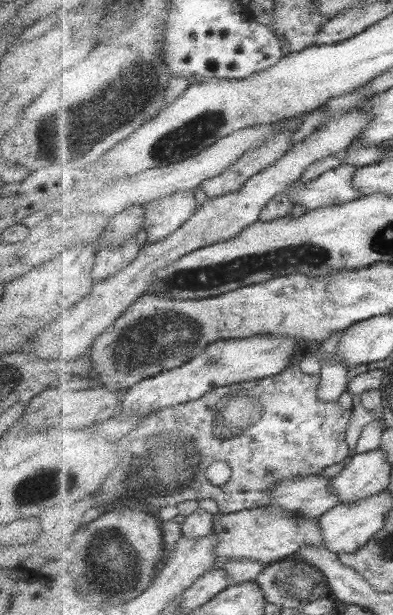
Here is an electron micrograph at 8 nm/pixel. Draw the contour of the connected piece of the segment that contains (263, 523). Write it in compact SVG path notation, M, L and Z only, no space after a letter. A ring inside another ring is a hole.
M321 474L283 480L277 483L270 505L231 514L218 512L214 528L221 538L221 543L217 545L217 556L229 558L229 561L251 558L271 565L294 558L301 552L301 548L307 545L327 548L319 523L323 515L342 503L341 498L333 492L331 483L332 478Z

